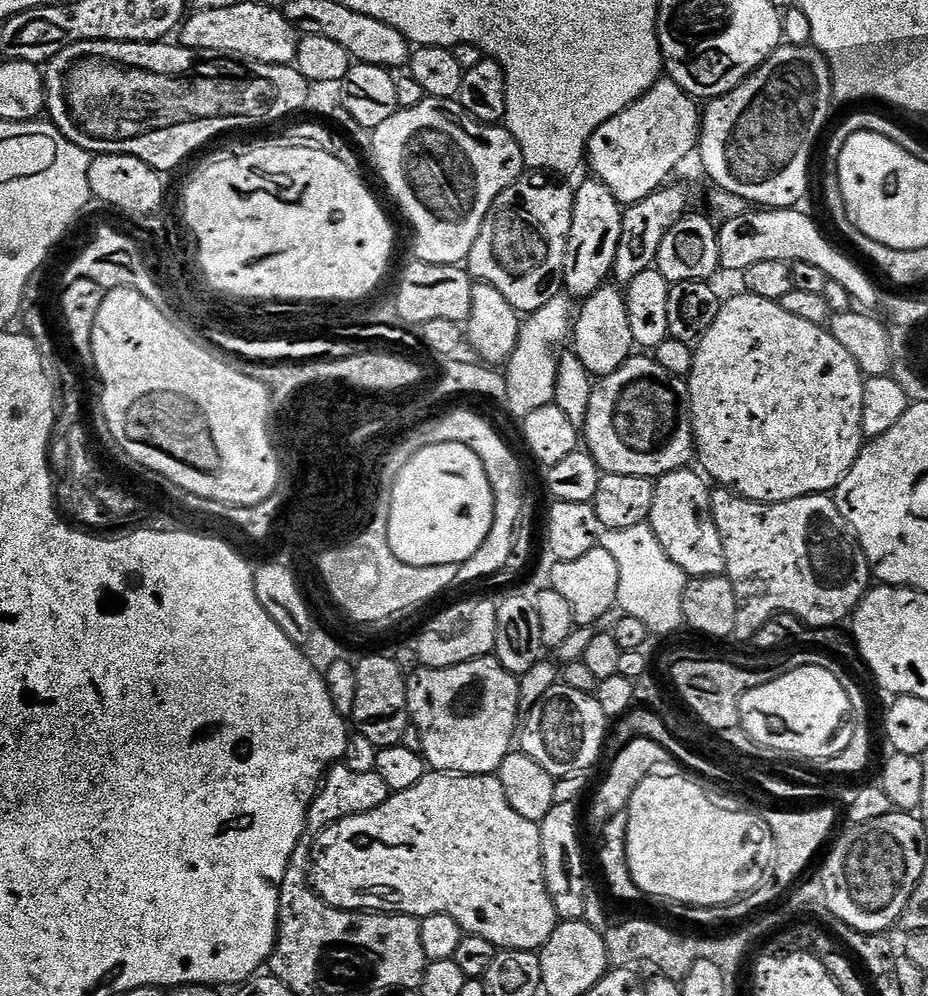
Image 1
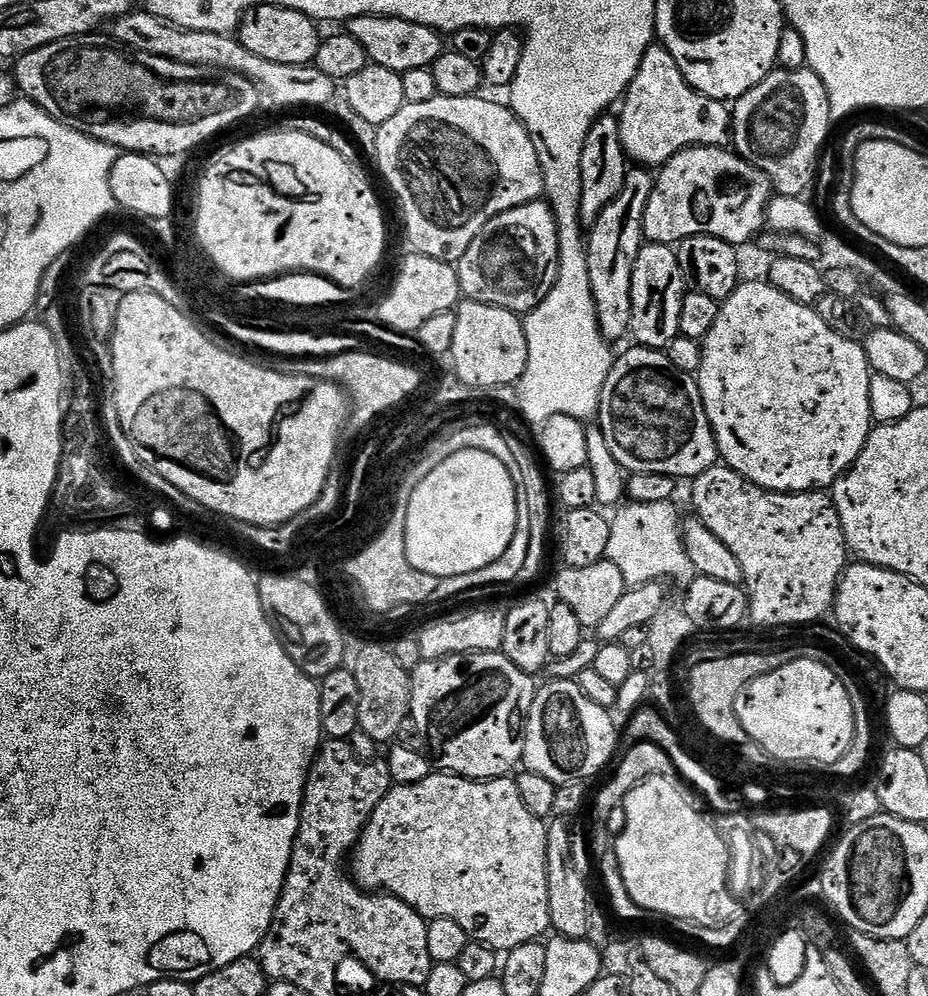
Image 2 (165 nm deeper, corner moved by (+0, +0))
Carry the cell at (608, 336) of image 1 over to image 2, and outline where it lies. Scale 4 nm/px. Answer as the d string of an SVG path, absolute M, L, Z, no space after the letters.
M636 166L633 169L633 172L631 169L625 175L616 197L591 221L592 233L589 231L586 236L588 273L596 321L600 333L609 342L627 337L630 332L630 278L644 240L644 211L654 183L653 177L648 177L643 167Z

